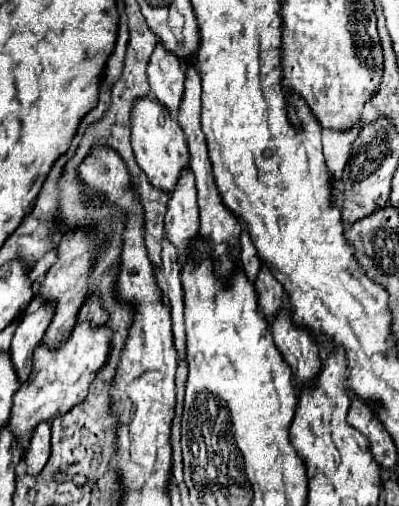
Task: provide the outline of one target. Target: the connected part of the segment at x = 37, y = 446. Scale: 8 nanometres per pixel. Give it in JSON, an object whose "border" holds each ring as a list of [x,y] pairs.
{"border":[[[40,422],[30,438],[30,446],[24,452],[24,462],[28,466],[28,474],[40,472],[44,468],[44,464],[48,462],[50,456],[50,424],[48,422]]]}

